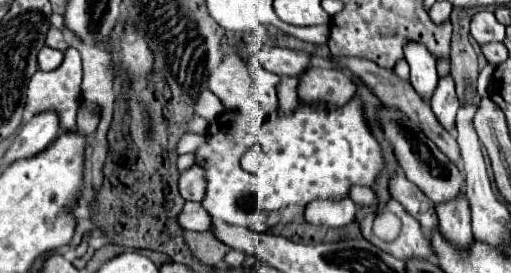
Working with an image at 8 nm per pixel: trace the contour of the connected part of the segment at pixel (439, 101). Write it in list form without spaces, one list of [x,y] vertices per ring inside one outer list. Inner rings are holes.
[[[450,75],[440,79],[430,105],[432,105],[432,111],[434,111],[436,119],[440,121],[440,125],[444,129],[448,129],[450,133],[454,133],[454,129],[456,129],[456,111],[460,107],[460,101],[456,97],[454,81],[452,81]]]

